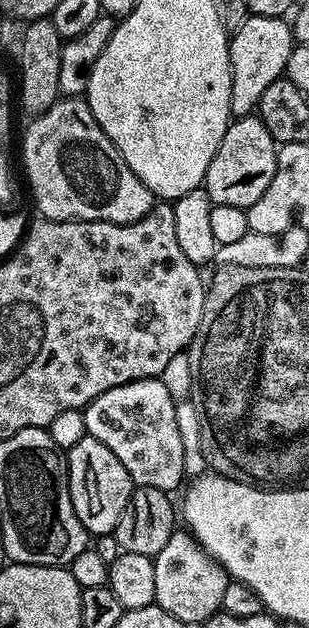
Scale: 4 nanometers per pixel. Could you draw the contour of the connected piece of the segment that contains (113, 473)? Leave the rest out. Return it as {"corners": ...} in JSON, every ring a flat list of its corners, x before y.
{"corners":[[84,435,67,452,70,492,75,492,72,506,79,521,92,537,112,535,127,507,135,485,119,458,93,436]]}

